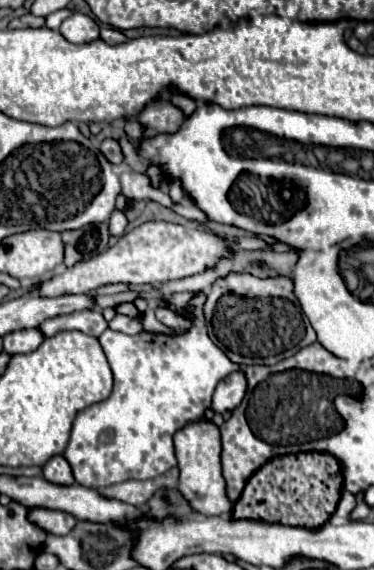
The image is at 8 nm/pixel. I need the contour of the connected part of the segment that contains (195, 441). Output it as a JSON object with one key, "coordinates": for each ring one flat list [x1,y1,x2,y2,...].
{"coordinates":[[190,421,174,435,176,459,180,467,180,491,190,501,190,505,200,511,202,515,220,515,230,513,232,503,226,497,226,483,222,479,222,443,220,443,220,429,212,421]]}

